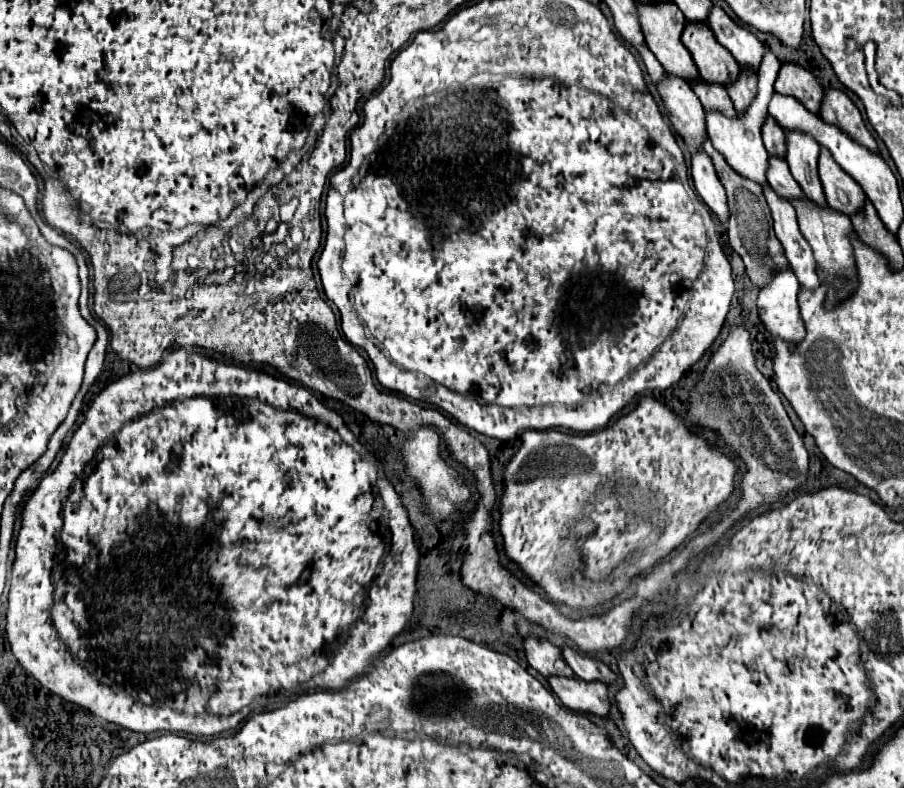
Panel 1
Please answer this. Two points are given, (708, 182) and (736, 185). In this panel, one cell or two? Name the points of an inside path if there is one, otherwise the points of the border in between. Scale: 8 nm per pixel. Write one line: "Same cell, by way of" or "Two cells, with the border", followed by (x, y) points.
Two cells, with the border (702, 149), (712, 159), (716, 174), (727, 192), (730, 219), (726, 226)

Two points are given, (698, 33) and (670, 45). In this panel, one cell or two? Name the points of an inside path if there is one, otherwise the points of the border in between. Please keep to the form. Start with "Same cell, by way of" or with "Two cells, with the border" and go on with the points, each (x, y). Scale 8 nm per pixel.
Two cells, with the border (687, 21), (684, 31), (681, 33), (681, 43), (684, 43), (684, 46), (692, 54), (693, 63), (696, 63), (701, 79)

